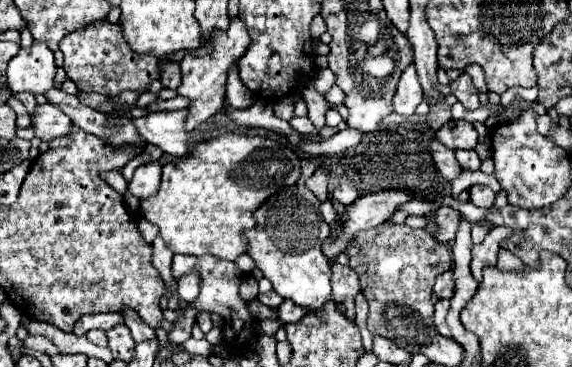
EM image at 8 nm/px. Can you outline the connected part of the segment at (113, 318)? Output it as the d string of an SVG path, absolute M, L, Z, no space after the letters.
M94 313L94 315L84 315L82 319L78 319L78 323L74 325L74 333L76 335L84 335L90 329L112 329L116 325L122 325L124 317L120 313Z

